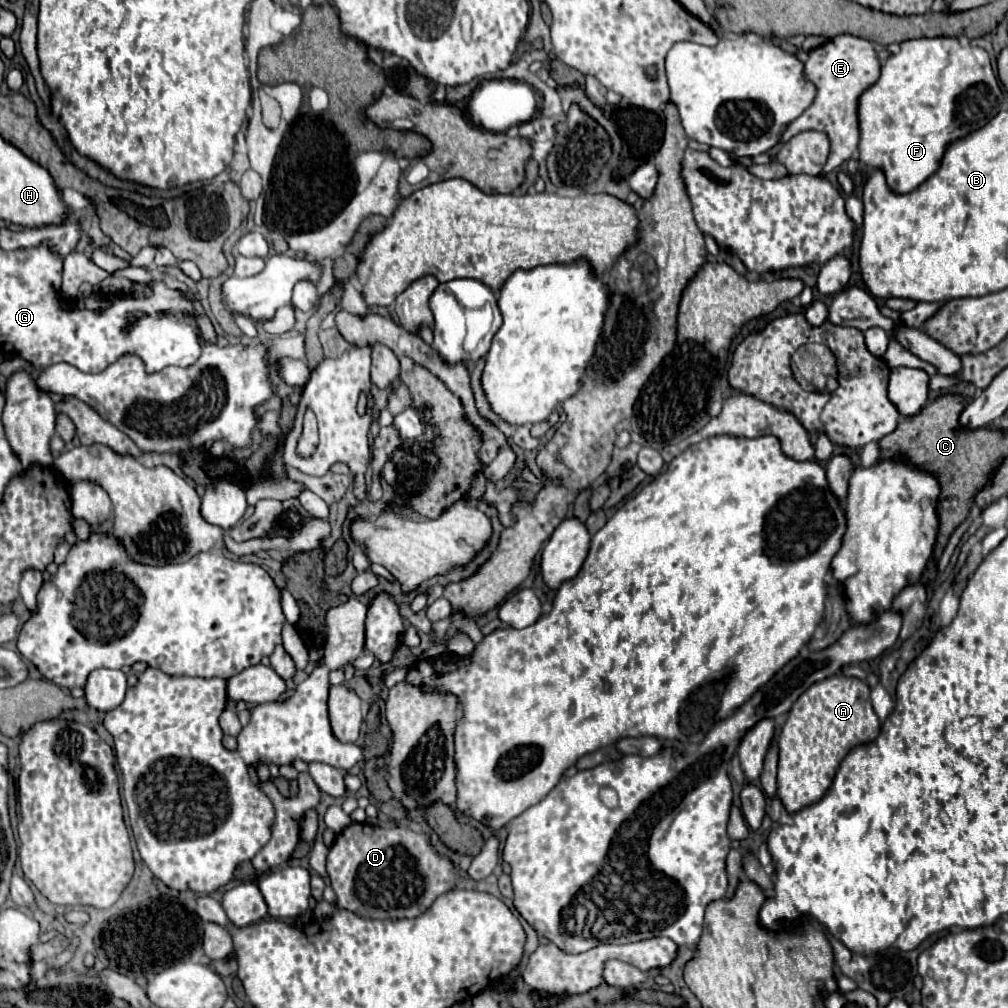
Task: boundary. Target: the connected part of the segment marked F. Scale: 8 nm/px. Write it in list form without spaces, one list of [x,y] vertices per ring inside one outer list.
[[[954,37],[902,41],[900,51],[890,55],[882,65],[880,79],[860,97],[860,161],[874,169],[882,169],[892,191],[910,193],[940,167],[946,147],[952,141],[984,127],[1000,111],[1000,103],[1002,91],[998,79],[994,77],[990,57],[984,49],[962,45]]]

